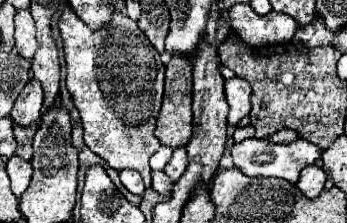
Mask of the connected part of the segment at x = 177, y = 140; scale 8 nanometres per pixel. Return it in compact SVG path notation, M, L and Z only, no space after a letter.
M173 54L171 62L167 64L167 72L165 72L165 96L163 96L163 106L161 112L157 116L157 124L155 124L155 136L163 146L169 148L179 148L185 146L193 134L193 112L191 112L191 88L193 88L193 66L191 62L181 56L181 54Z

